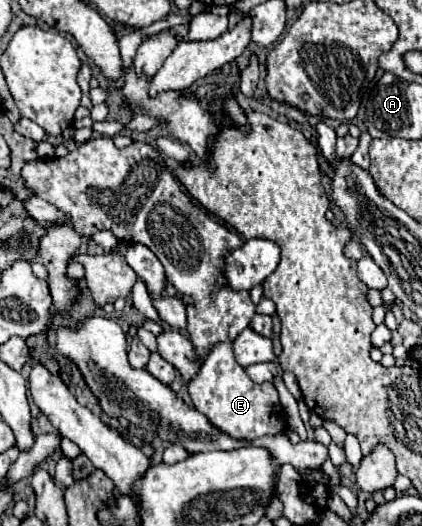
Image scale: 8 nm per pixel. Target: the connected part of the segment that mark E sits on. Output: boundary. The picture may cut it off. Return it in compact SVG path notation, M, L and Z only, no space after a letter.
M217 343L201 365L199 373L189 383L189 395L209 421L235 439L255 439L263 435L277 435L285 431L285 415L273 383L255 385L245 369L235 361L231 343Z

